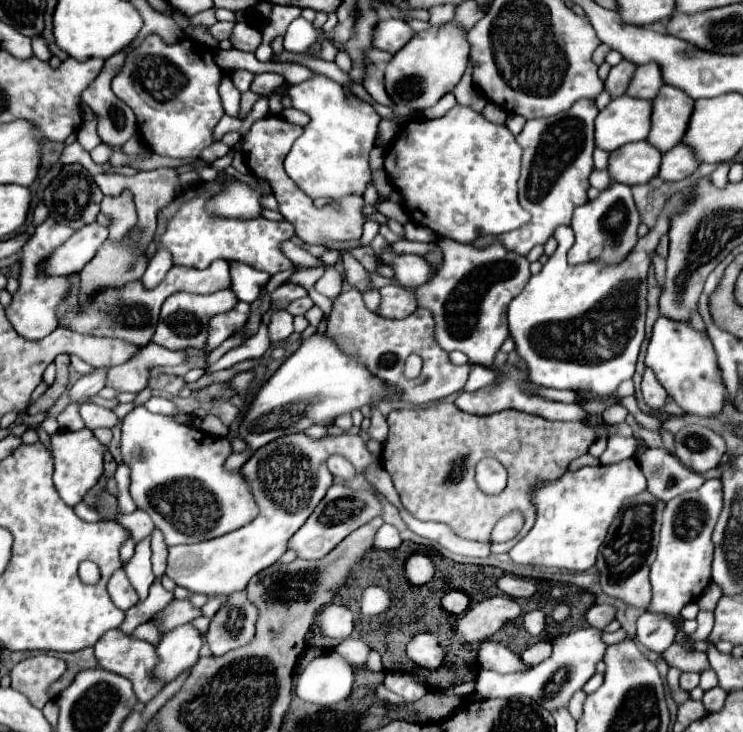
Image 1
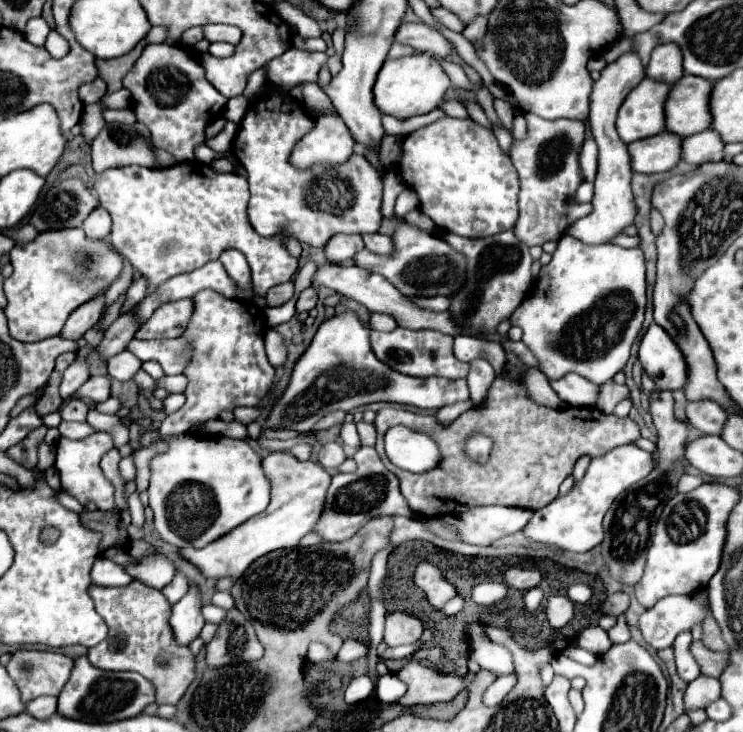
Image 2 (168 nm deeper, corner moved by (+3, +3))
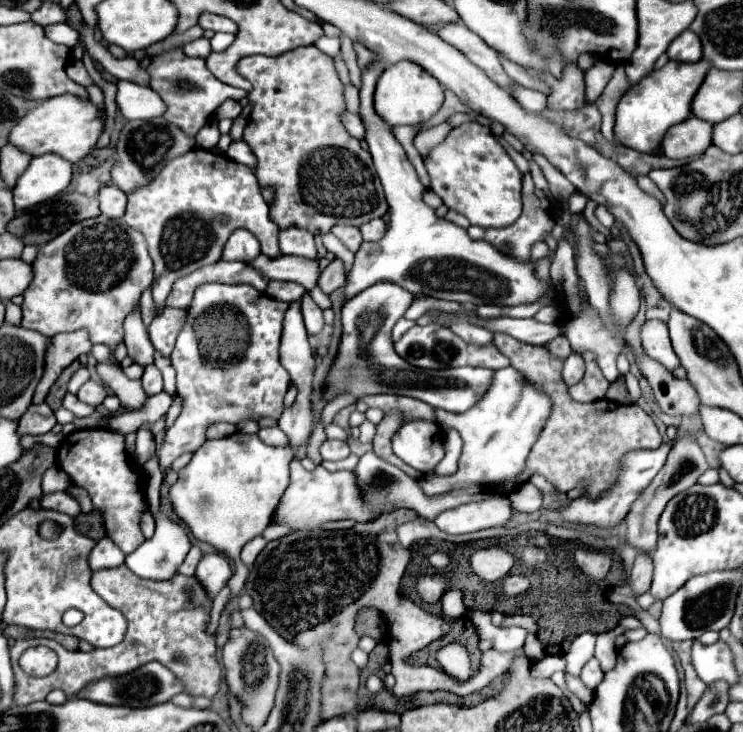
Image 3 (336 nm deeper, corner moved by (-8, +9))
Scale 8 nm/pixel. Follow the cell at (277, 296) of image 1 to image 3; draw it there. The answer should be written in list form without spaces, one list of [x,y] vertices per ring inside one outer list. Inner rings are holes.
[[[269,282],[265,294],[271,298],[277,298],[277,300],[295,302],[305,294],[305,288],[297,282]]]

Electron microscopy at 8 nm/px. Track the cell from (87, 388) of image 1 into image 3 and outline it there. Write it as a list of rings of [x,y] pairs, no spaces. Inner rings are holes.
[[[193,148],[177,156],[163,166],[151,184],[127,192],[127,212],[123,220],[145,236],[149,256],[153,258],[155,316],[163,312],[173,282],[205,264],[221,260],[223,244],[239,228],[249,230],[259,240],[263,256],[281,256],[277,242],[279,230],[269,220],[269,208],[263,196],[259,196],[253,170],[203,148]]]

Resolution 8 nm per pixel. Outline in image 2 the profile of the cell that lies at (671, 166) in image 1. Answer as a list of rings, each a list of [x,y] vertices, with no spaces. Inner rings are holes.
[[[704,130],[700,134],[684,138],[682,160],[700,166],[704,162],[720,162],[724,158],[724,142],[716,130]]]

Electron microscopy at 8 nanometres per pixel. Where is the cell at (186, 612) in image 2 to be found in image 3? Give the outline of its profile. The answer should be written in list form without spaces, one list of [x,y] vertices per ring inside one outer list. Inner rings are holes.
[[[207,554],[201,558],[195,578],[199,580],[199,584],[205,588],[207,598],[215,598],[219,594],[219,590],[227,584],[227,580],[231,578],[231,568],[229,568],[229,560],[223,554]]]

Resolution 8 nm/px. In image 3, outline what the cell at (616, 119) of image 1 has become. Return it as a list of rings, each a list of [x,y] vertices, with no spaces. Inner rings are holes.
[[[669,60],[663,68],[653,70],[619,100],[615,118],[615,140],[633,150],[655,154],[659,150],[665,130],[691,116],[691,100],[709,68],[709,62],[705,60],[699,60],[695,64]]]

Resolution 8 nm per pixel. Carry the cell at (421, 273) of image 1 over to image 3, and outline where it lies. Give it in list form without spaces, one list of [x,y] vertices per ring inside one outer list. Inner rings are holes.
[[[375,218],[375,220],[367,222],[367,224],[363,224],[359,230],[361,230],[361,234],[363,234],[363,240],[367,240],[367,242],[377,242],[377,240],[381,240],[383,234],[387,232],[387,224],[383,222],[383,218]]]

